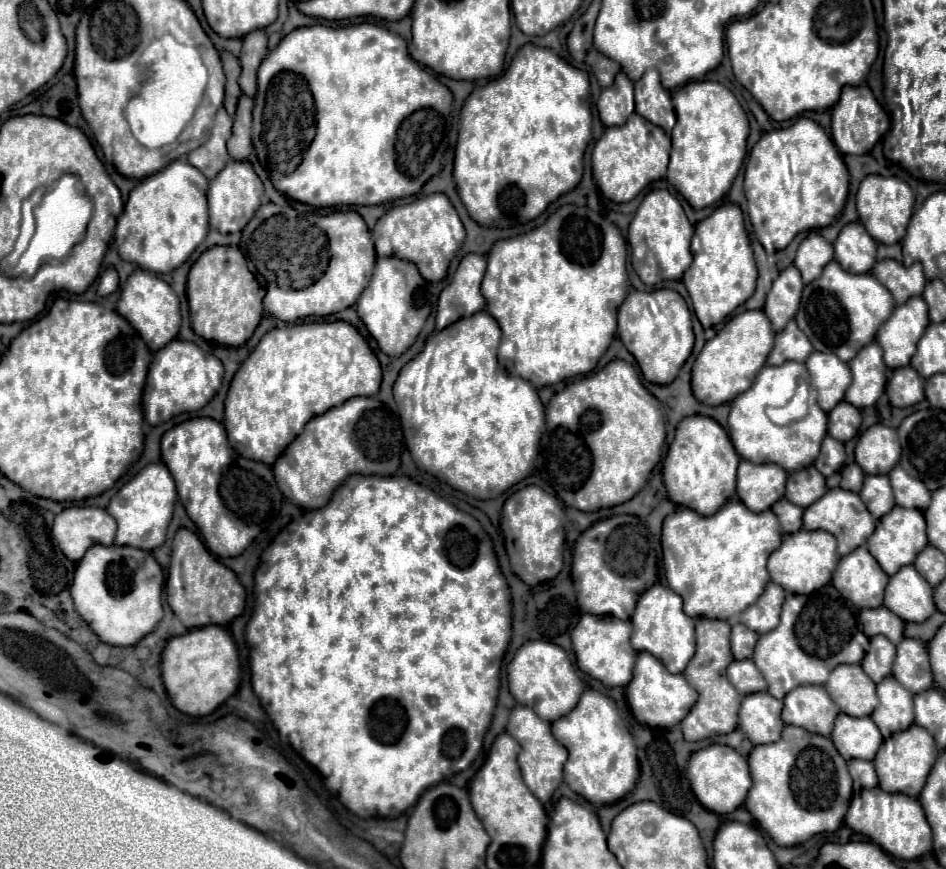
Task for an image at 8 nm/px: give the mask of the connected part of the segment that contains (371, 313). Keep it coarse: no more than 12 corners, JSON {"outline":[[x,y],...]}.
{"outline":[[396,256],[378,258],[356,302],[390,358],[418,338],[430,304],[424,278]]}

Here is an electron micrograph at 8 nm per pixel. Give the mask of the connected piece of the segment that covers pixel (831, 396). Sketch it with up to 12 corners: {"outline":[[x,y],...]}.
{"outline":[[812,352],[806,368],[818,404],[830,412],[850,384],[836,354]]}

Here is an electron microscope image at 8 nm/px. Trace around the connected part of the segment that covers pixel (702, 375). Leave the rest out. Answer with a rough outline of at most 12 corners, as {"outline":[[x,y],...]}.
{"outline":[[762,310],[706,342],[692,392],[708,406],[752,386],[774,344]]}

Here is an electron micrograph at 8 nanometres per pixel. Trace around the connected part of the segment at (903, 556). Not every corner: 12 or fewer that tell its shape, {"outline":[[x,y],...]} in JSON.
{"outline":[[894,506],[866,542],[888,576],[926,540],[924,514]]}

